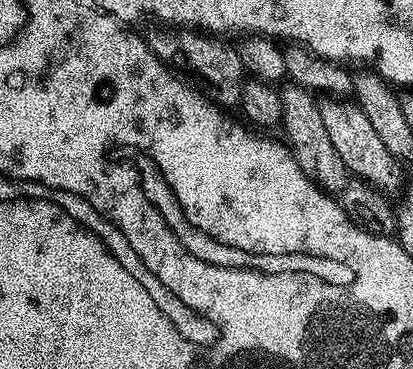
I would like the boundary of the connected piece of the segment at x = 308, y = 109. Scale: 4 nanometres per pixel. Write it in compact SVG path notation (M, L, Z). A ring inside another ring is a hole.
M283 85L280 90L281 129L286 130L287 139L285 138L285 141L306 177L313 180L319 190L325 190L331 196L341 195L348 183L348 171L346 165L340 160L340 155L337 154L336 147L332 144L327 130L324 129L324 120L321 119L318 111L319 103L316 101L315 95L311 91L305 90L303 86L286 85Z

